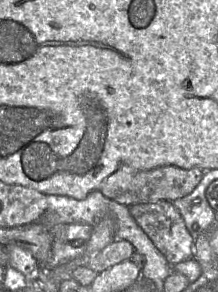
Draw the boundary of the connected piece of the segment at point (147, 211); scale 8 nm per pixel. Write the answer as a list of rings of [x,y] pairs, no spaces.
[[[172,201],[133,204],[129,212],[171,266],[193,257],[195,238]]]

